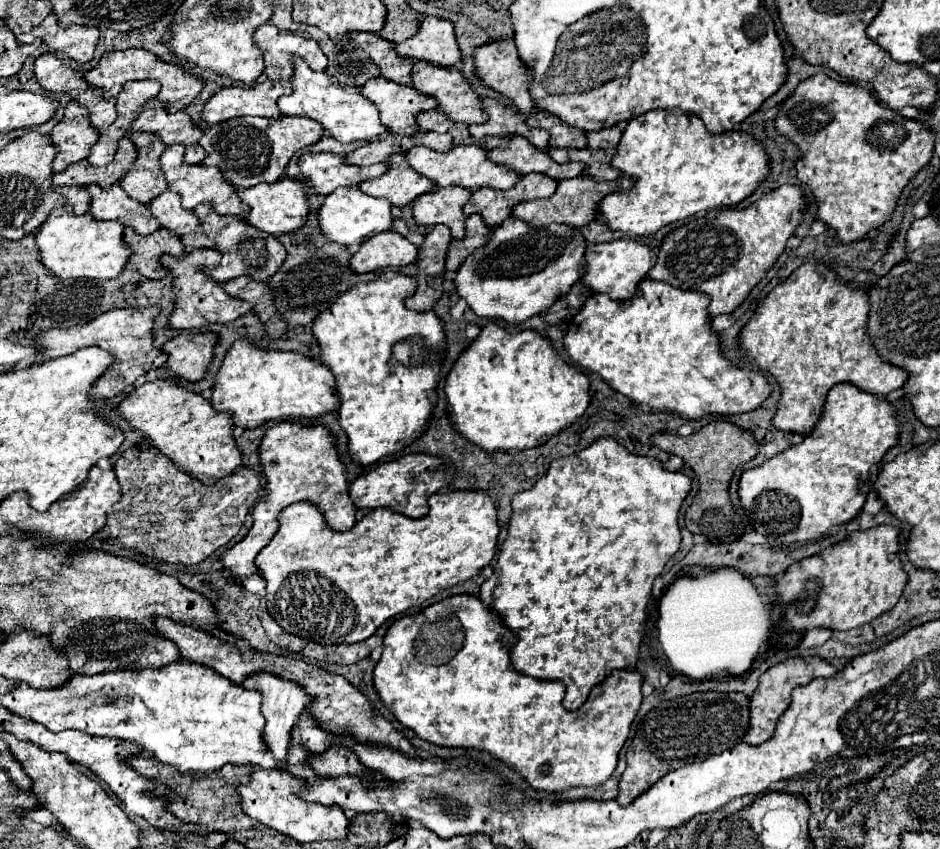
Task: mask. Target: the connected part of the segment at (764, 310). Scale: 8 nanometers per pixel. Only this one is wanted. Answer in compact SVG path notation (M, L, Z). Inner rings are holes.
M810 263L796 269L788 279L776 285L776 289L758 303L754 315L738 333L738 345L740 353L748 363L770 373L780 385L778 409L772 417L774 429L808 435L814 429L816 421L820 419L826 393L836 383L852 383L858 389L868 391L872 395L886 395L904 385L908 373L880 361L876 349L872 349L872 343L868 341L864 329L866 315L868 315L868 299L862 289L848 289L846 283L836 279L836 273L832 269L828 267L816 269Z

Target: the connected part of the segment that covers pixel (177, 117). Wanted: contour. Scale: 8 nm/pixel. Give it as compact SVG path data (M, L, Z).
M156 99L146 103L142 113L132 121L128 133L136 133L136 131L154 133L158 139L162 139L164 145L172 145L172 143L184 145L186 163L200 163L204 159L204 149L200 149L198 145L202 131L192 123L192 119L184 111L166 113L164 105Z

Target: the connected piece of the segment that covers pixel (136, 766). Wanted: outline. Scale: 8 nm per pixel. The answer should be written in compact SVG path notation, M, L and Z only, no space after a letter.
M134 755L134 757L128 757L126 761L128 761L128 765L130 765L136 773L140 773L140 775L144 775L144 777L158 777L160 767L164 767L160 761L152 759L152 757L148 759L148 757L144 757L144 755Z

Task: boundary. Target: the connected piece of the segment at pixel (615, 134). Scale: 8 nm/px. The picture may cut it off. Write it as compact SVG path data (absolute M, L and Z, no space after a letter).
M614 125L614 127L604 129L604 131L586 133L586 139L588 139L590 149L614 149L620 141L620 135L622 135L622 129L618 129Z

